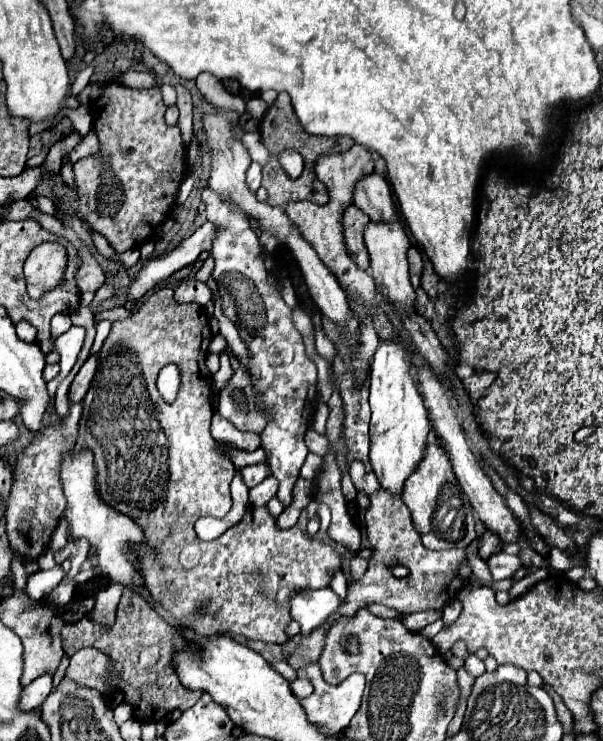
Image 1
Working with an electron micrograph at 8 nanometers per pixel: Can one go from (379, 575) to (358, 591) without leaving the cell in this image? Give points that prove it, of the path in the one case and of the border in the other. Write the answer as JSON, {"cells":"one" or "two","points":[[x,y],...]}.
{"cells":"one","points":[[379,590]]}

